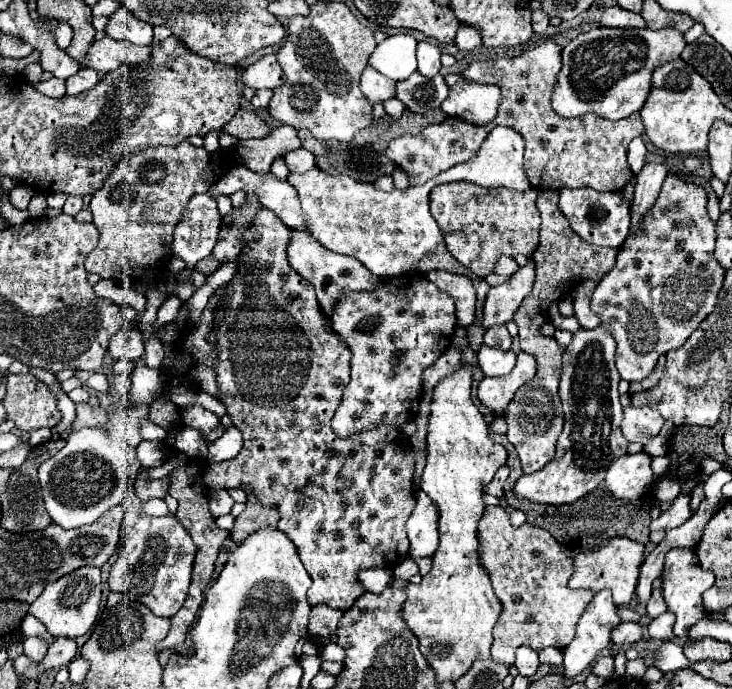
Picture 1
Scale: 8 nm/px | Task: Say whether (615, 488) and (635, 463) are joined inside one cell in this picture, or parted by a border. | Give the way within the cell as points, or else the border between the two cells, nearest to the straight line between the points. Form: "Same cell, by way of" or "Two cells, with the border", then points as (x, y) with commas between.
Same cell, by way of (628, 477)

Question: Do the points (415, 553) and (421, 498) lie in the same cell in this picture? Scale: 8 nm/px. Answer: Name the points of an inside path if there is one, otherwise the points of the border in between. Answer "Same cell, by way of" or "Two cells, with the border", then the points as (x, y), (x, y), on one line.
Same cell, by way of (424, 544)

